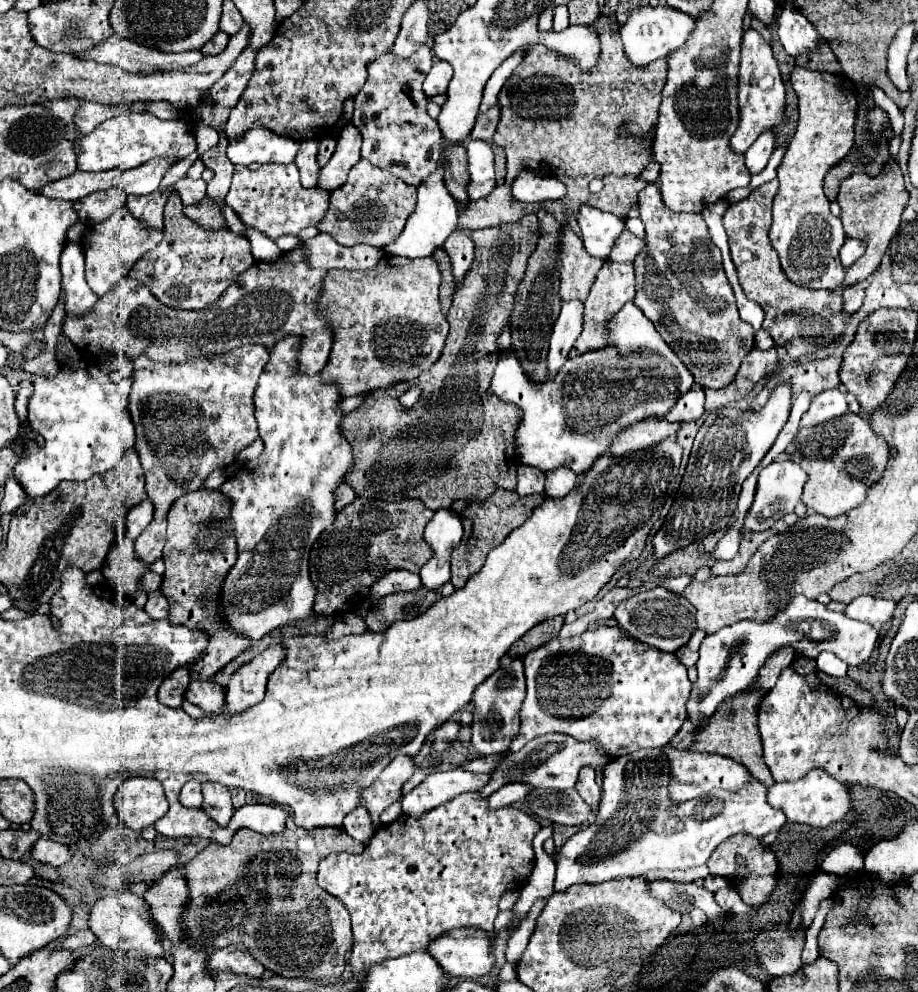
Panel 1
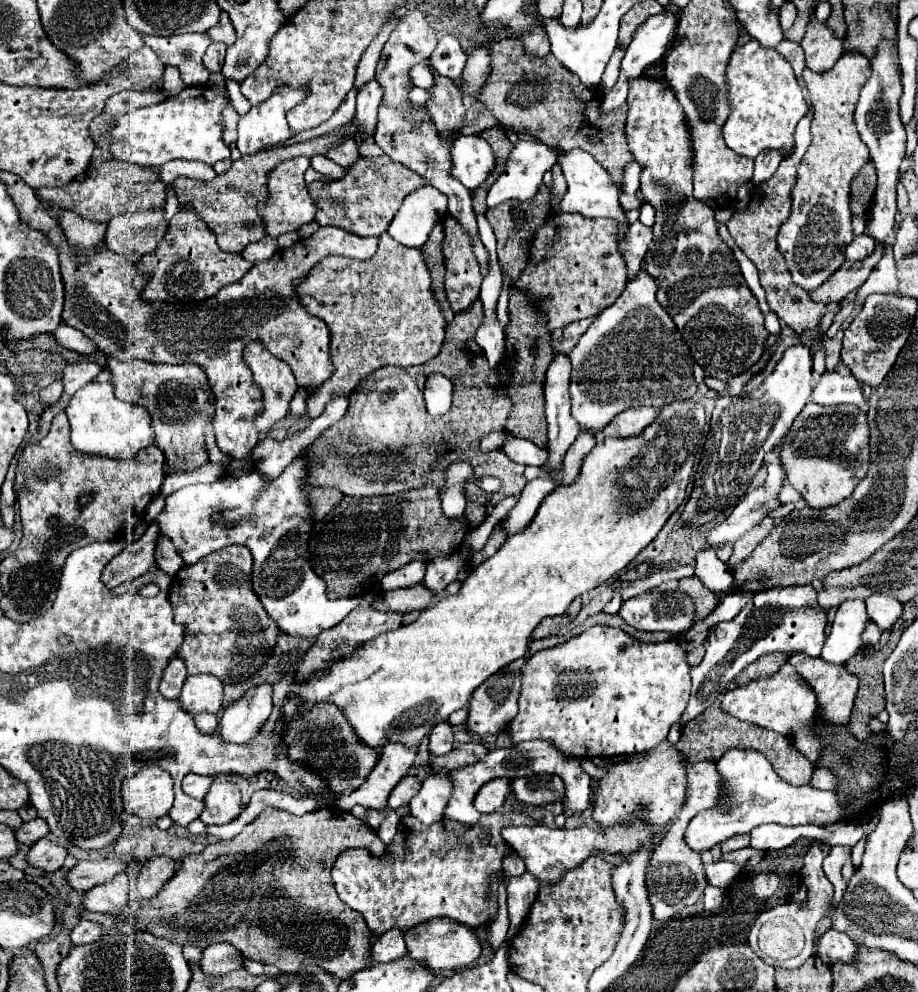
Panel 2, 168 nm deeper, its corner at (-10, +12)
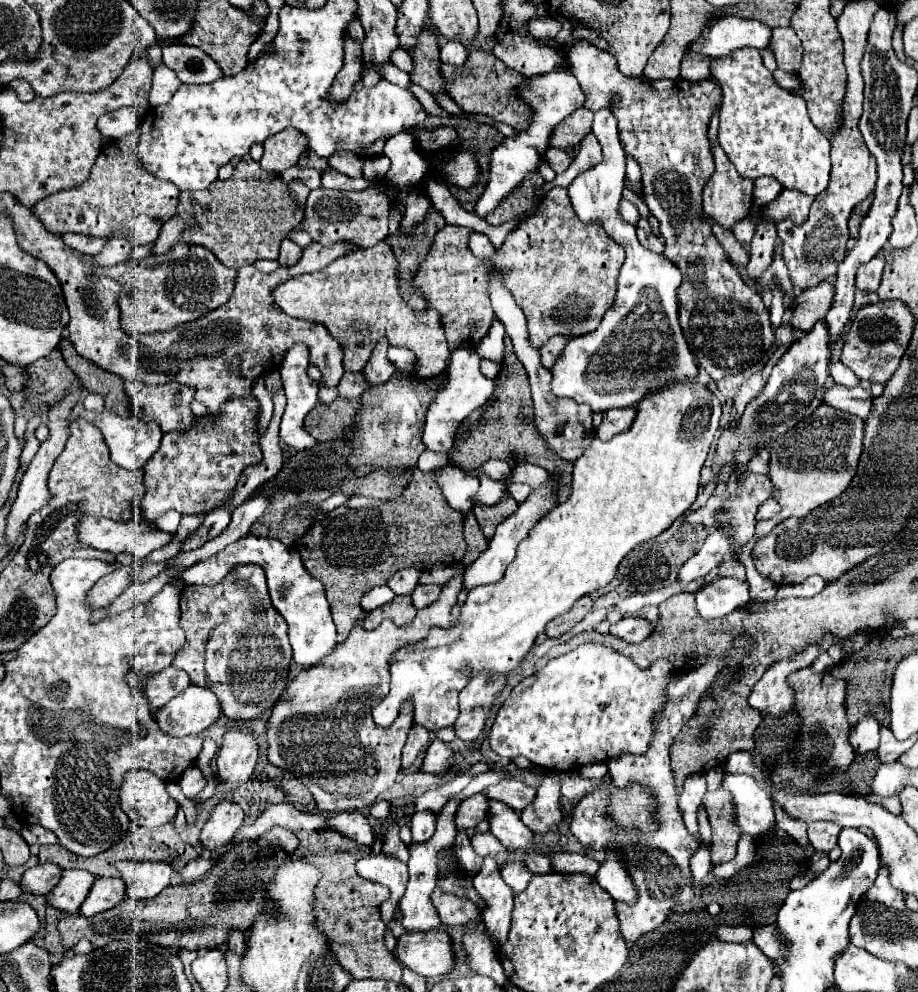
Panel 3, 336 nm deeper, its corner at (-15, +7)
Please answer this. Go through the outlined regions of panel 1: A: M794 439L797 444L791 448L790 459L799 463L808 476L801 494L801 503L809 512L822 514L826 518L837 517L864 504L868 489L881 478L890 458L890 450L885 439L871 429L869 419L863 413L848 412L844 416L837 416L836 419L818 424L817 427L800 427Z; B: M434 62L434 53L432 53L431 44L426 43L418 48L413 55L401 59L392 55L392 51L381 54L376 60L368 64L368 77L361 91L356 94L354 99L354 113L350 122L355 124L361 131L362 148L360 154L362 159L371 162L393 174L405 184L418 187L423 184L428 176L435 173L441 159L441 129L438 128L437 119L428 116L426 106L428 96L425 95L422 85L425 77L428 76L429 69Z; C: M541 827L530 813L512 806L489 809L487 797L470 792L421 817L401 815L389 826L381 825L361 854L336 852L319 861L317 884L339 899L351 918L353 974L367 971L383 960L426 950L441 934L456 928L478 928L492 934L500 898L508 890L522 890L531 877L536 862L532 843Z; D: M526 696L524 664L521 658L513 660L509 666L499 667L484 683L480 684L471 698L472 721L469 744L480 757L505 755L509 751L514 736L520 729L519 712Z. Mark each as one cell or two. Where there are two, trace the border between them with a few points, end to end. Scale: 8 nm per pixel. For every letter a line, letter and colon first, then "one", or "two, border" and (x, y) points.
A: one
B: one
C: one
D: one

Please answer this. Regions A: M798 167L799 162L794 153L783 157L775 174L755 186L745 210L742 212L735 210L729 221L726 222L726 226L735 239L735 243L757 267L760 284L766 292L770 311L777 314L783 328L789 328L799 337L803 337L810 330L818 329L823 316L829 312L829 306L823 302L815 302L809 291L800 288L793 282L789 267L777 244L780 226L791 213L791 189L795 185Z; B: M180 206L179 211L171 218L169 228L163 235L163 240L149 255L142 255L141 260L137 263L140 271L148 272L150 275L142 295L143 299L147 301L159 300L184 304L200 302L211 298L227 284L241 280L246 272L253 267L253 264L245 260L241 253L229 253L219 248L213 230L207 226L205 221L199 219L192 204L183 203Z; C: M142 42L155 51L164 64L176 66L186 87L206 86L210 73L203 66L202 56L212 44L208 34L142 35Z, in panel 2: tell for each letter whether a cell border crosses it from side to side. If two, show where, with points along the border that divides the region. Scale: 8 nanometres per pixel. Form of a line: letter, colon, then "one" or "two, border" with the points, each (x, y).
A: one
B: one
C: one

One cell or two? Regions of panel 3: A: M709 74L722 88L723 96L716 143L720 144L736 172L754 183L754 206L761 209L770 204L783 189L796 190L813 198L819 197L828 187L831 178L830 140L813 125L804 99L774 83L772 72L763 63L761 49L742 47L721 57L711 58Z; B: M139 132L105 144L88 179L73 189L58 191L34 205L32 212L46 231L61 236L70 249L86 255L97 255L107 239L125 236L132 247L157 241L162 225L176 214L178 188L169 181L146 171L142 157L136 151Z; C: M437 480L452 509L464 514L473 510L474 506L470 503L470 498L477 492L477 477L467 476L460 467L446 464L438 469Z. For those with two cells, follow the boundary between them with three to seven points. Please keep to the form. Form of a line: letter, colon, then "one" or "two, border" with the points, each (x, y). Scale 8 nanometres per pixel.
A: two, border (753, 182), (760, 176), (768, 175), (783, 188)
B: two, border (61, 236), (66, 232), (74, 232), (106, 239)
C: one

